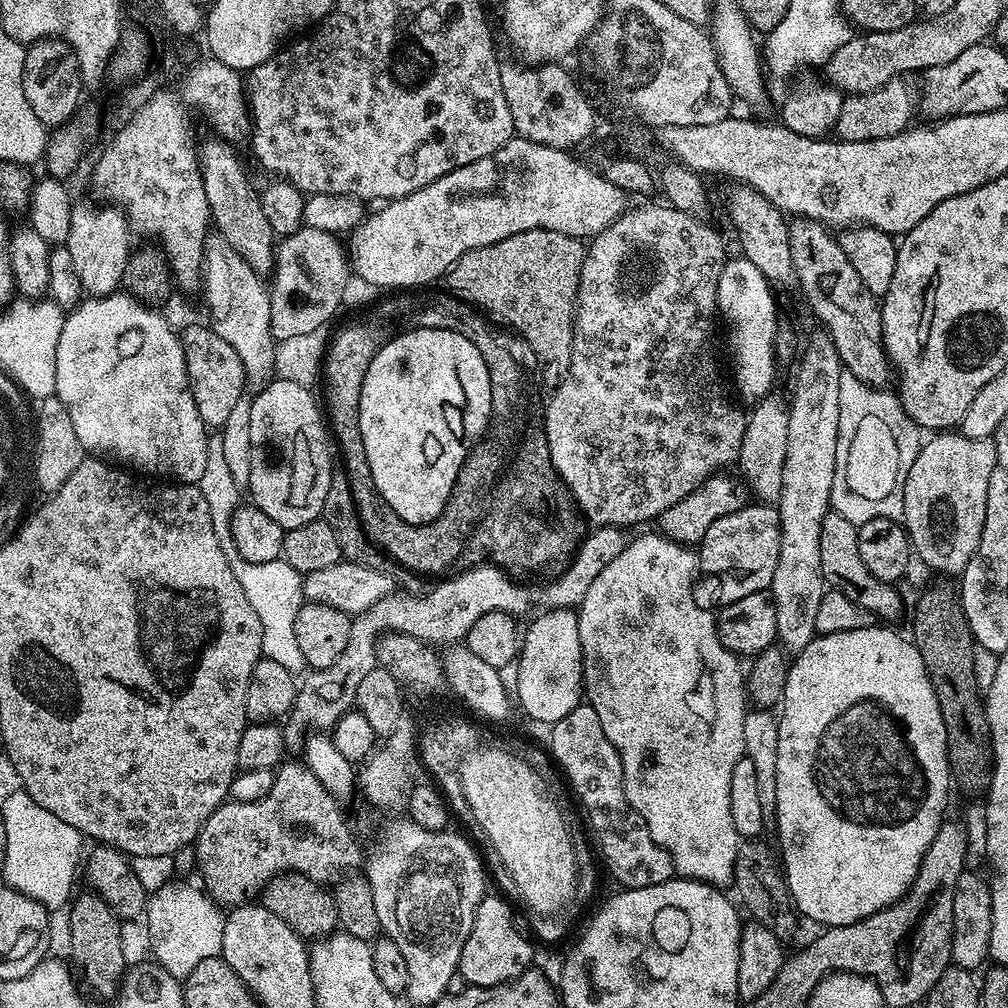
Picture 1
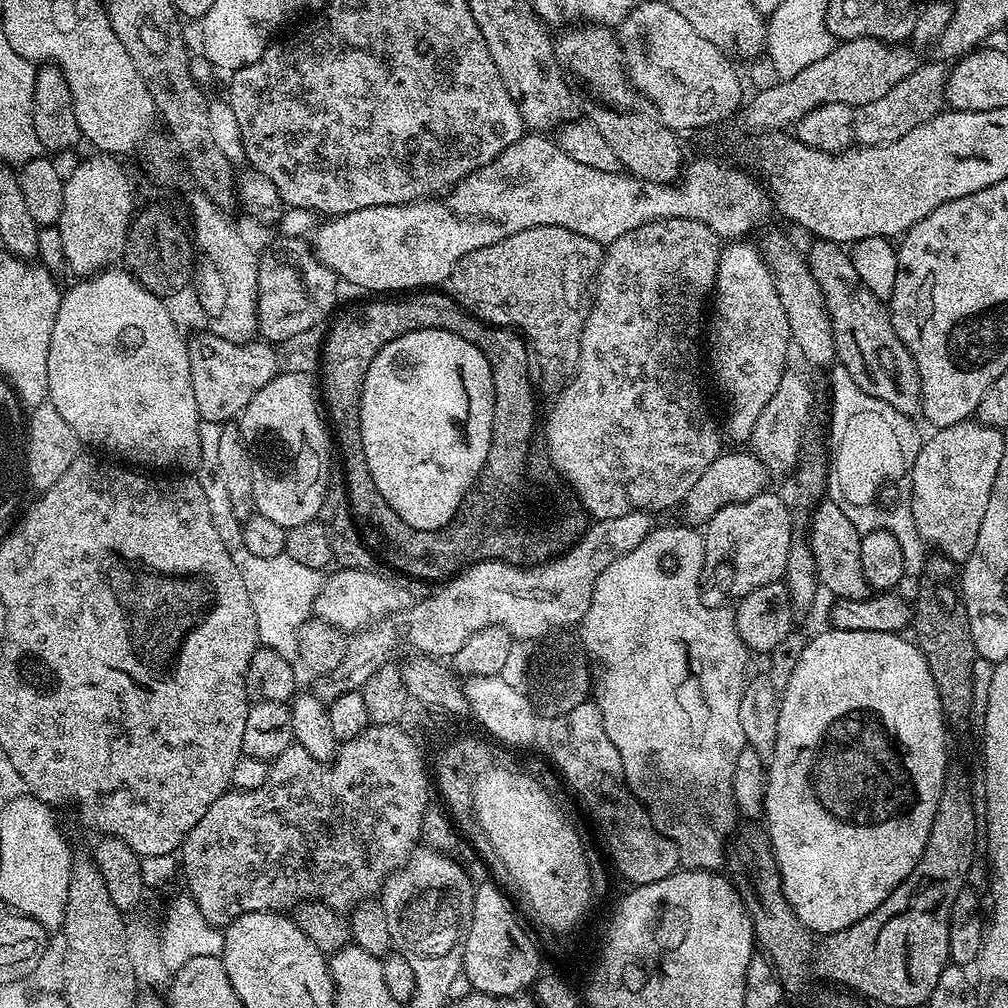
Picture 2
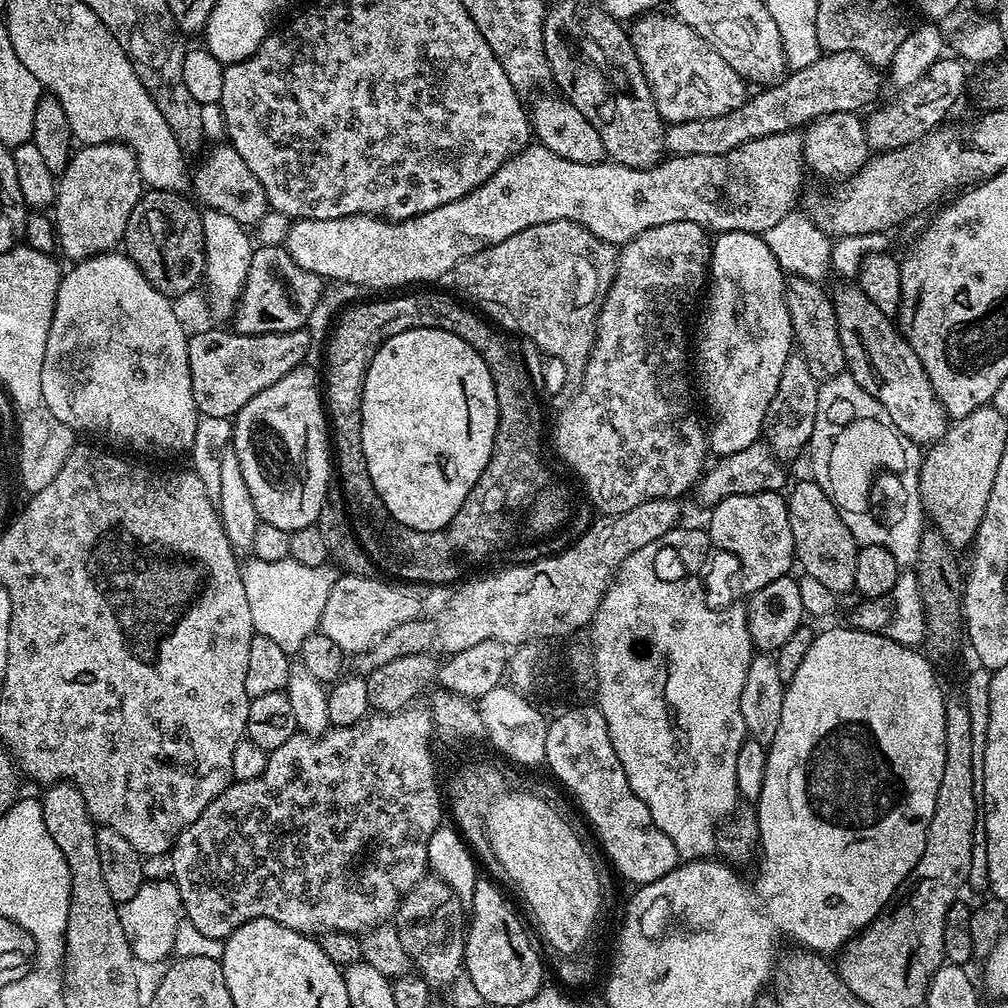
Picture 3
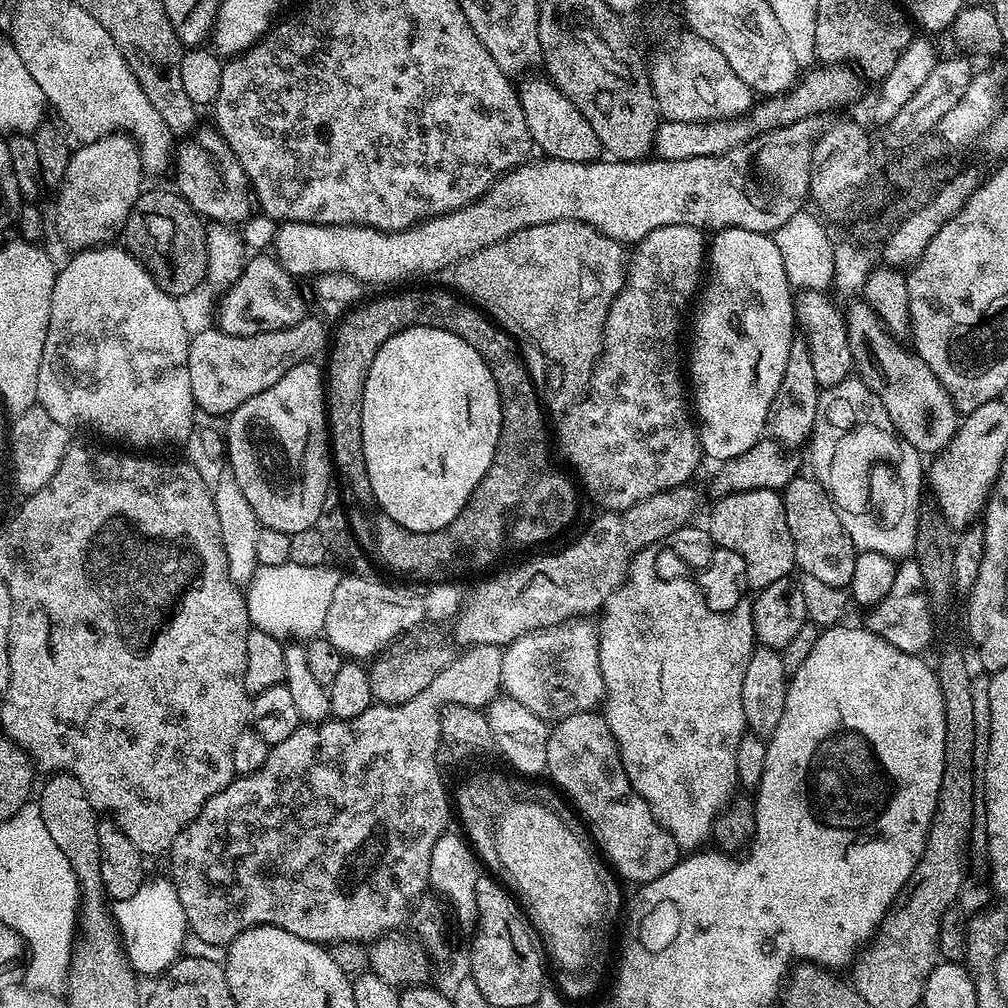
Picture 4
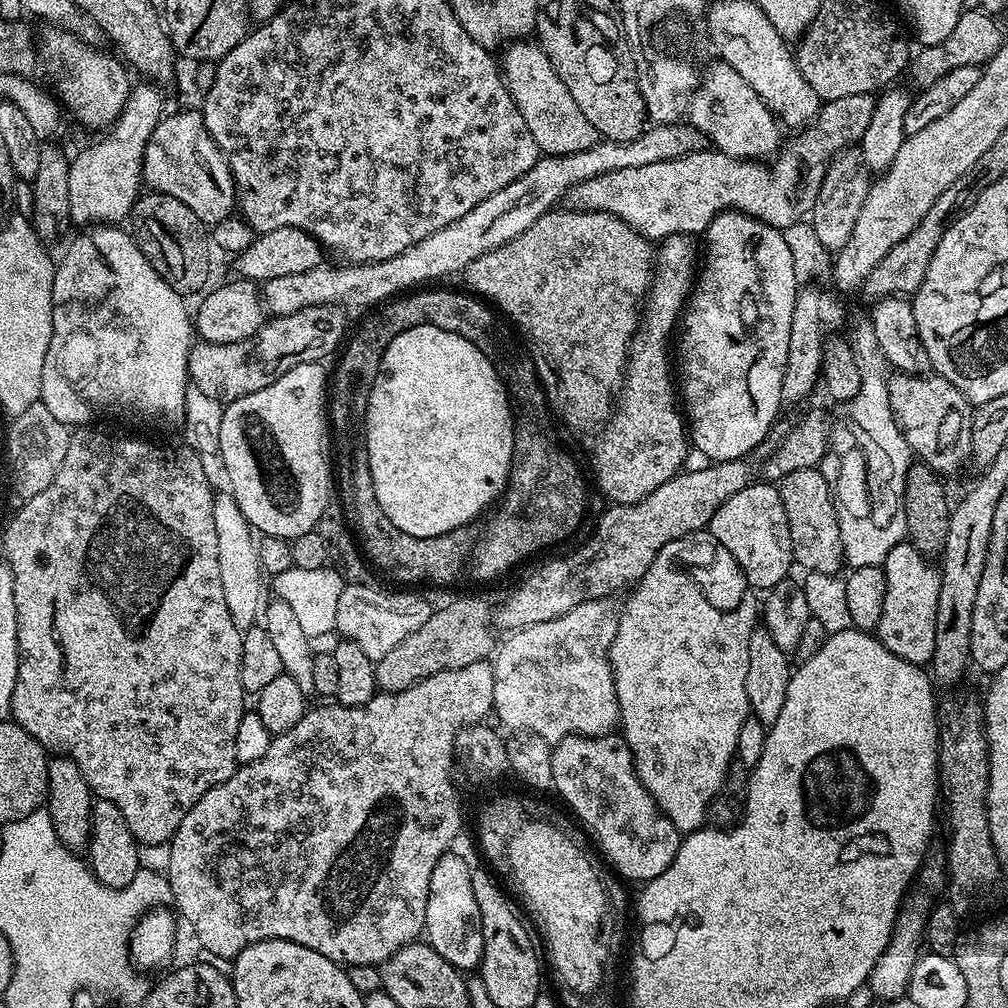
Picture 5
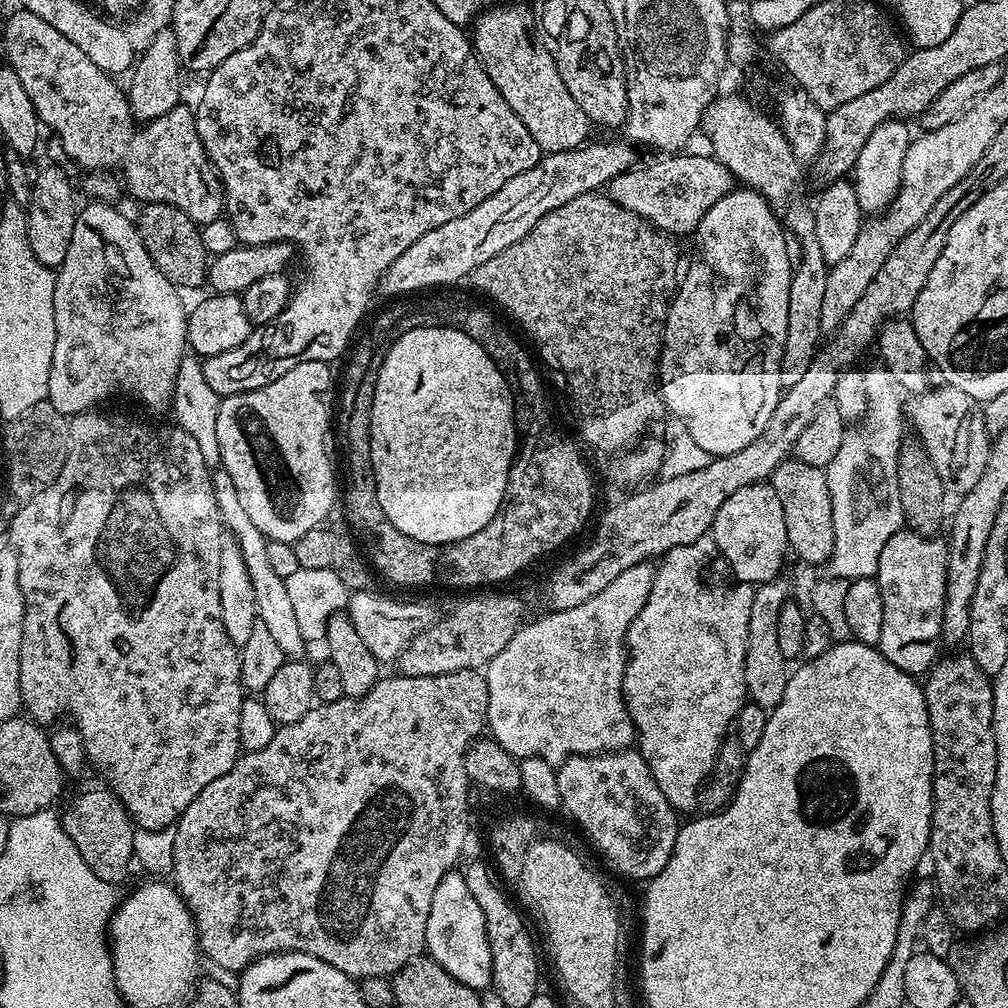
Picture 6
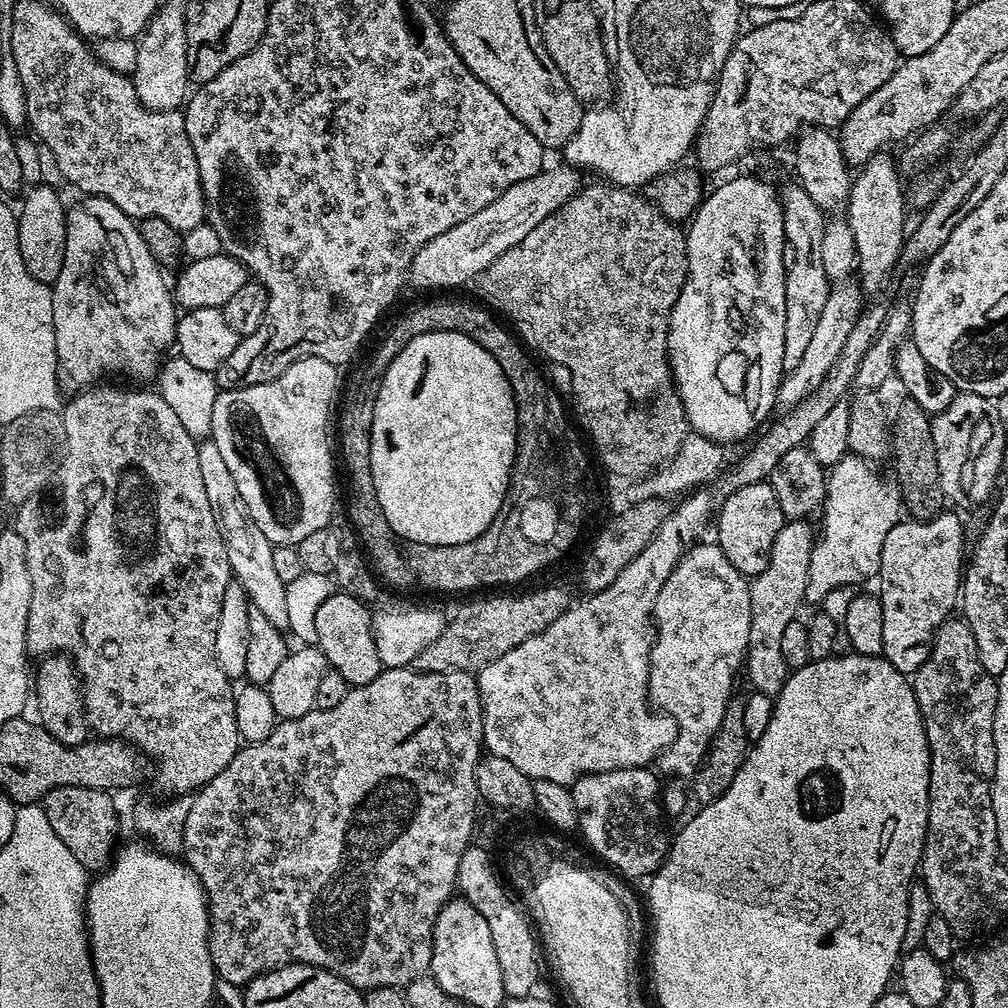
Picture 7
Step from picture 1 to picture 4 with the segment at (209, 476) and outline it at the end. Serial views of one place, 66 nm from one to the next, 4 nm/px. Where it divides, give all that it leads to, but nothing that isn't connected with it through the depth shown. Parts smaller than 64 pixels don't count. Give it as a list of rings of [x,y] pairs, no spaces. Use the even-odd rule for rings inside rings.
[[[292,563],[282,566],[259,566],[246,588],[248,619],[252,628],[261,628],[266,634],[281,638],[316,638],[323,633],[326,614],[334,599],[341,573],[335,567],[298,566]]]

